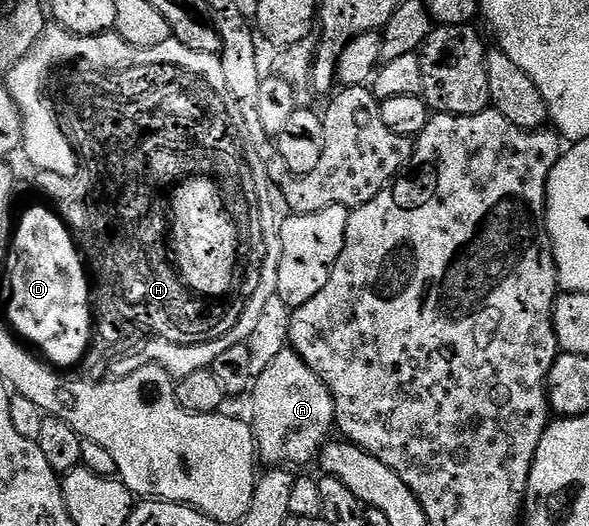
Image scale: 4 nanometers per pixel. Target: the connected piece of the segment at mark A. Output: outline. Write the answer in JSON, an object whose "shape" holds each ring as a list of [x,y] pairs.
{"shape":[[[283,349],[260,375],[253,378],[250,398],[249,425],[255,437],[255,449],[258,457],[268,462],[268,467],[296,468],[295,466],[303,466],[306,462],[314,463],[318,459],[319,451],[328,441],[327,433],[335,426],[335,405],[323,381],[295,355],[294,350]]]}

